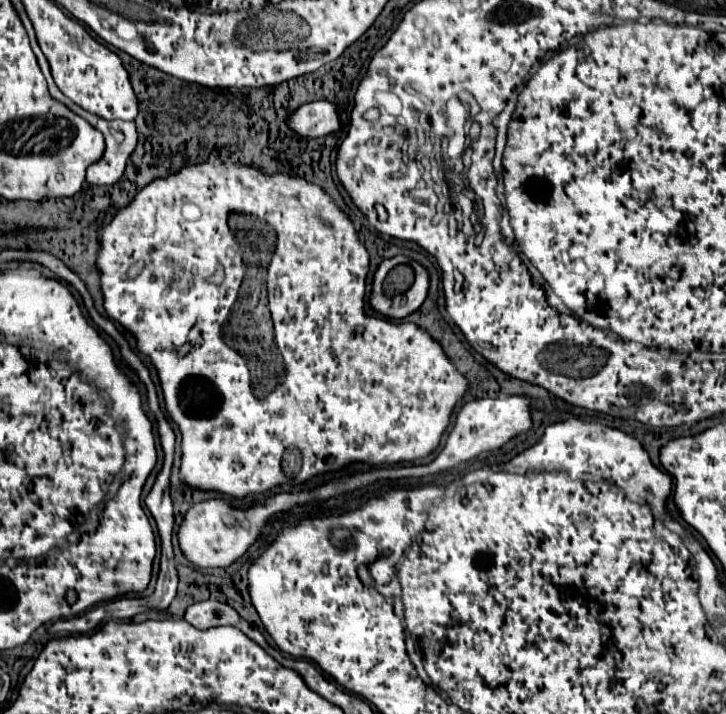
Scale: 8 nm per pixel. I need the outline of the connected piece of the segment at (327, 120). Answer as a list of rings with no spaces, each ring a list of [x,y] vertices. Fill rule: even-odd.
[[[311,101],[301,105],[291,117],[289,127],[303,137],[325,137],[339,129],[337,105],[331,101]]]

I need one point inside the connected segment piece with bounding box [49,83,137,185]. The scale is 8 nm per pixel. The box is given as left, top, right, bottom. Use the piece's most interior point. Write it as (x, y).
(120, 137)

